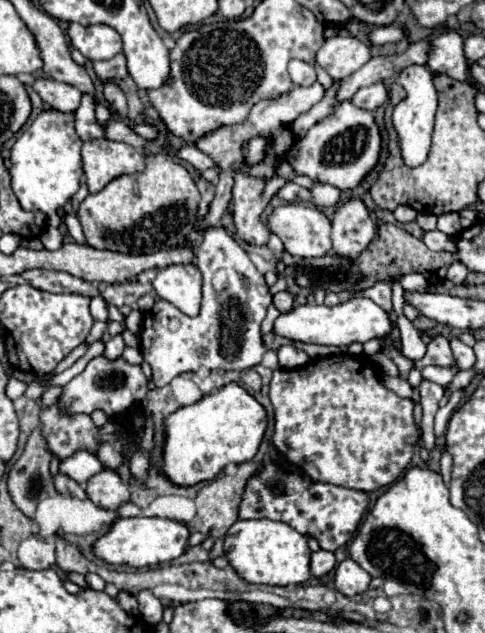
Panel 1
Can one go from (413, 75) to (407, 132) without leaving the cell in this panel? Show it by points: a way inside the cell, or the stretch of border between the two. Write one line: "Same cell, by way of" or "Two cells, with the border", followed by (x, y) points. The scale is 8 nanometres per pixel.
Same cell, by way of (421, 120)

